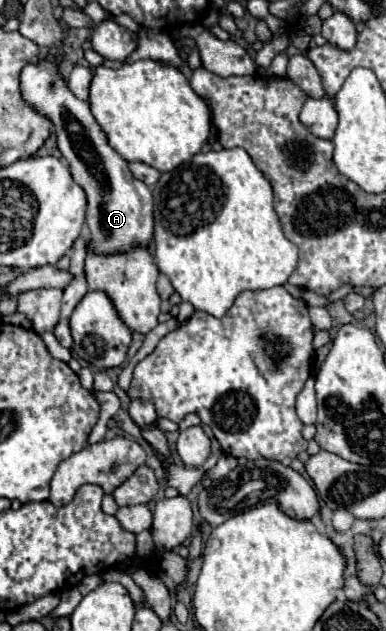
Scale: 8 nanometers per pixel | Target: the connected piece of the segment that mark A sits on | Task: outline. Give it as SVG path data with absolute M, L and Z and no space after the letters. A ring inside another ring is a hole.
M42 52L38 62L30 62L30 64L24 66L24 70L20 74L20 90L22 90L24 102L28 102L28 106L32 106L32 110L36 110L38 114L44 114L52 122L52 130L56 134L58 150L68 160L74 182L80 184L84 188L84 192L86 192L86 198L88 198L86 224L88 224L88 230L90 230L90 242L88 244L90 244L92 252L94 254L120 254L120 252L132 250L134 246L150 248L152 246L152 238L154 238L154 216L152 216L154 200L152 200L152 190L144 182L136 180L130 174L128 162L124 158L120 158L118 152L108 144L108 138L106 138L104 130L100 128L100 124L94 120L88 102L72 96L70 88L66 86L64 78L60 76L58 54L56 54L54 60L48 60L46 54L48 52Z

